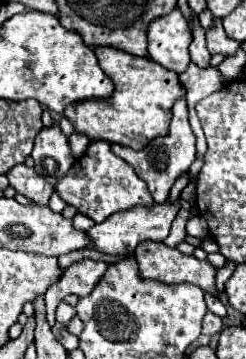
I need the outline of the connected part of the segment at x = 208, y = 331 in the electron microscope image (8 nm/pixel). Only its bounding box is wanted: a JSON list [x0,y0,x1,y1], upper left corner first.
[203,312,223,336]

